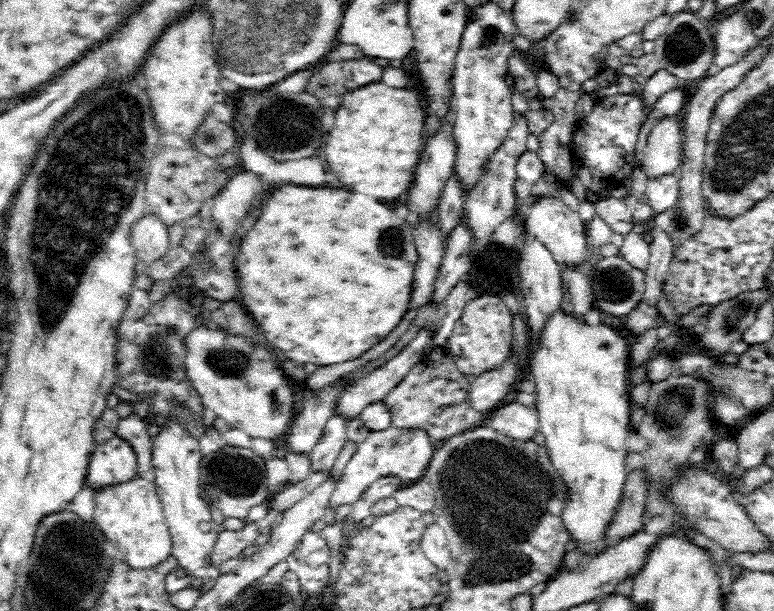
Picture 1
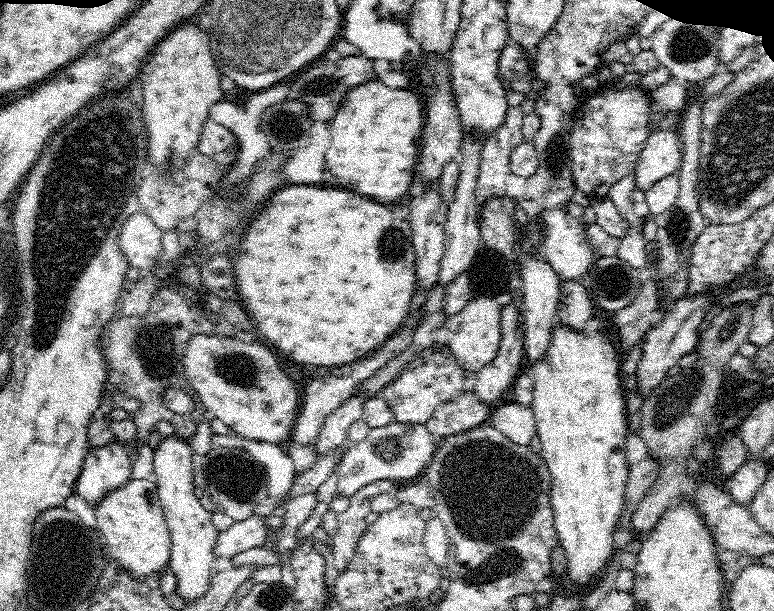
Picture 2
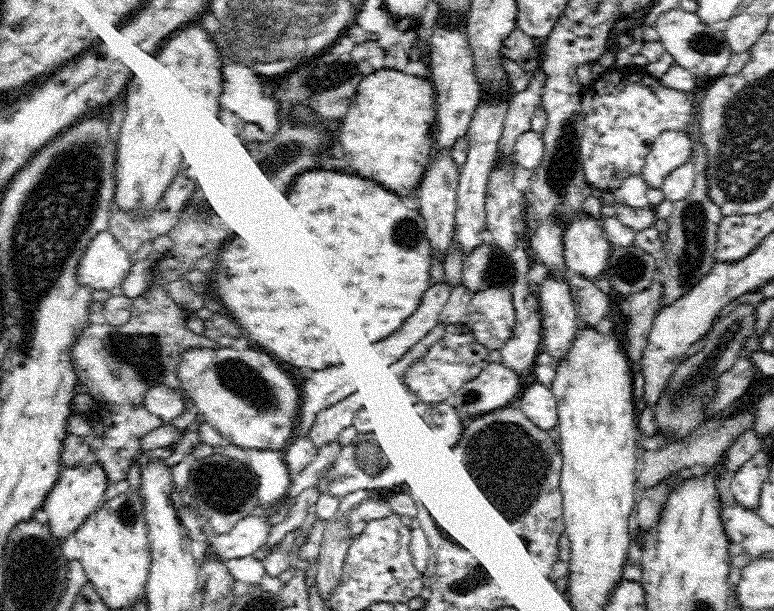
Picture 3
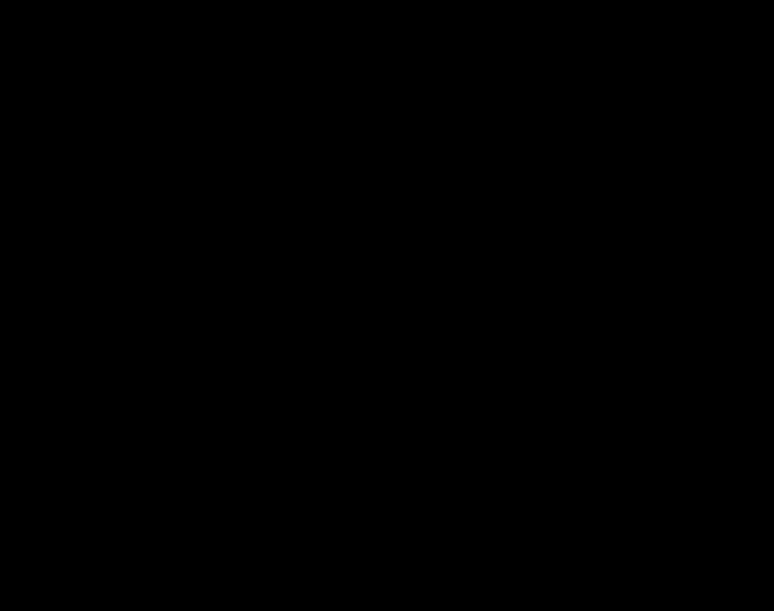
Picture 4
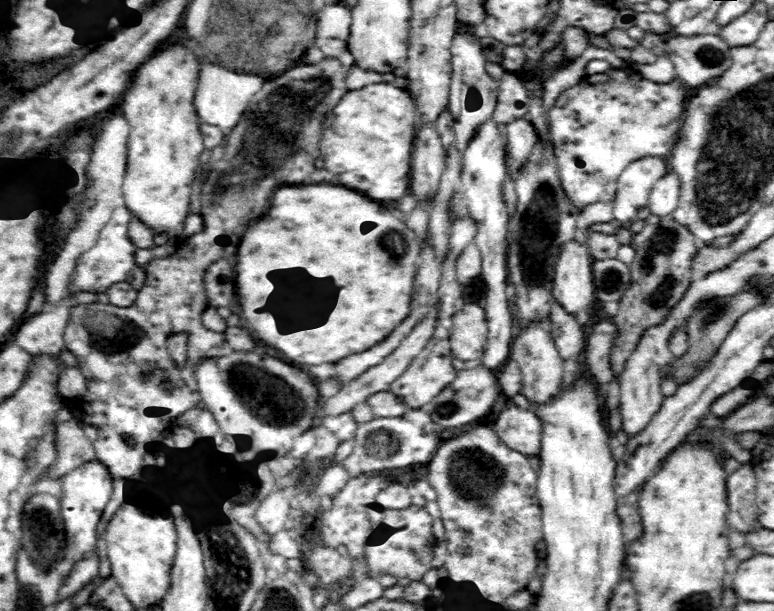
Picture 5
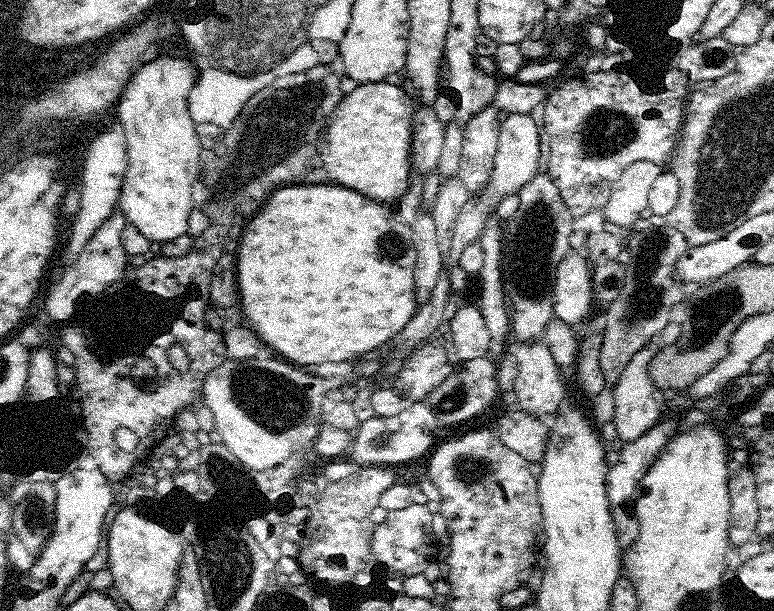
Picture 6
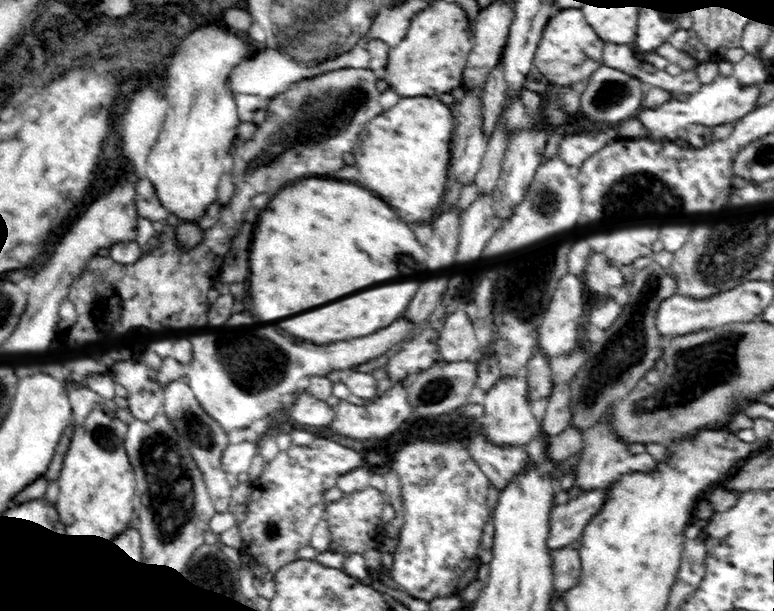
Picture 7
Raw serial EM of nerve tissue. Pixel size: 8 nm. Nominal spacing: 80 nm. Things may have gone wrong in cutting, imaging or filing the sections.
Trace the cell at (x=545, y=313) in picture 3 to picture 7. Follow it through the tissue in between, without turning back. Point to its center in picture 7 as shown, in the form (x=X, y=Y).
(x=507, y=421)

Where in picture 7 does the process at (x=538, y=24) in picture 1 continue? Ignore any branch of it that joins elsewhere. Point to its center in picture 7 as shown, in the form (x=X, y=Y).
(x=569, y=51)

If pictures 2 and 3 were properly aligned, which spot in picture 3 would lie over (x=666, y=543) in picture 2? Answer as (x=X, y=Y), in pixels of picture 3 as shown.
(x=673, y=538)

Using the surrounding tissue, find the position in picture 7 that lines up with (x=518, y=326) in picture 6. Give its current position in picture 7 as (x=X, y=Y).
(x=507, y=337)

